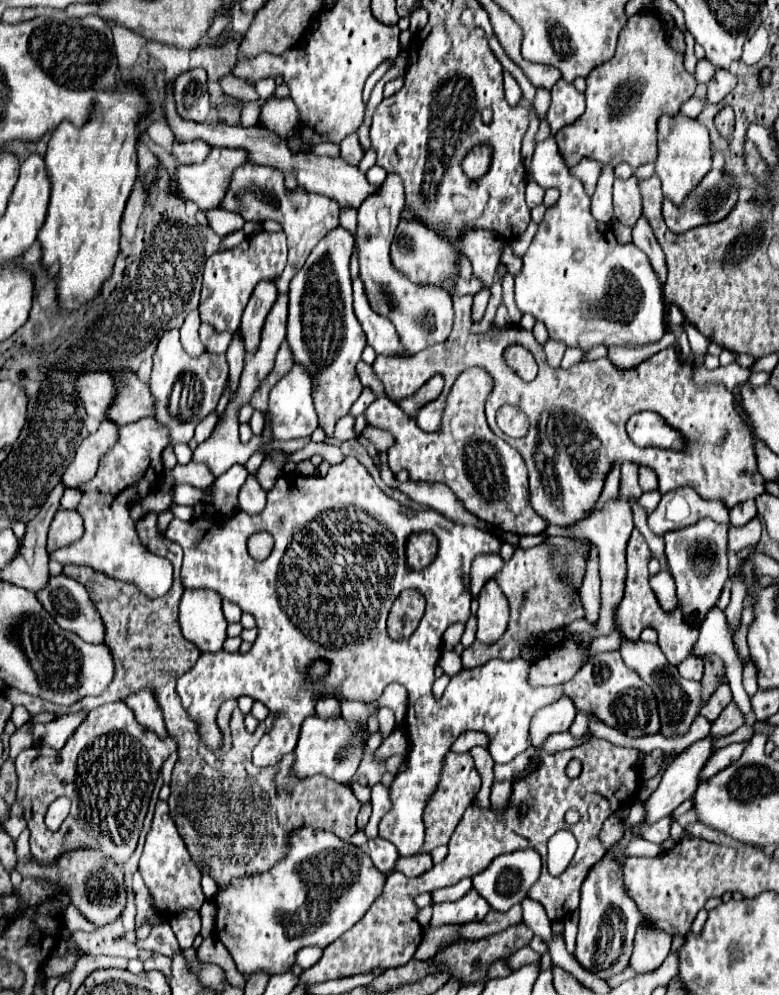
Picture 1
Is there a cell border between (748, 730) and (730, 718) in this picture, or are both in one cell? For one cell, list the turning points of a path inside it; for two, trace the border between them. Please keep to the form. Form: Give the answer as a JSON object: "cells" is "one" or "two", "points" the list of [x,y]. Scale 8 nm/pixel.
{"cells":"two","points":[[715,739],[730,736],[731,734],[736,732],[736,730],[738,730],[741,726],[743,726],[745,721]]}

